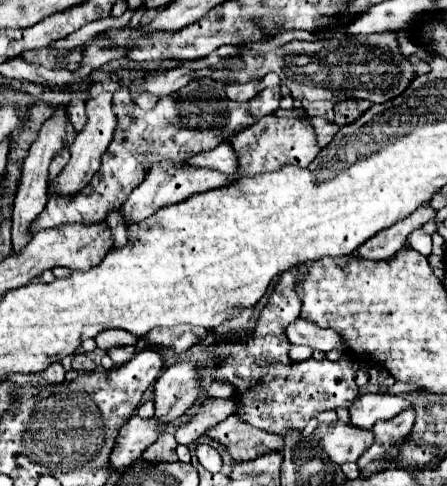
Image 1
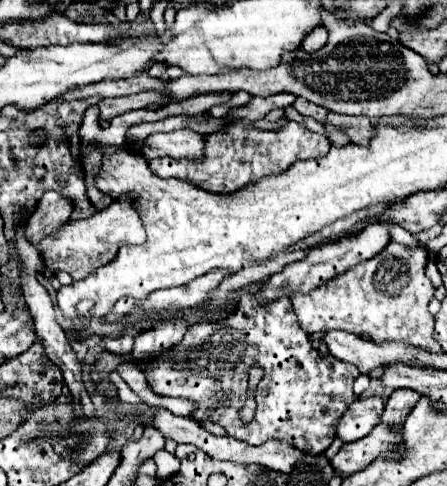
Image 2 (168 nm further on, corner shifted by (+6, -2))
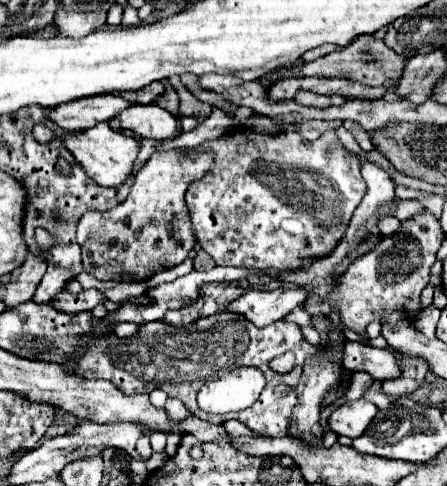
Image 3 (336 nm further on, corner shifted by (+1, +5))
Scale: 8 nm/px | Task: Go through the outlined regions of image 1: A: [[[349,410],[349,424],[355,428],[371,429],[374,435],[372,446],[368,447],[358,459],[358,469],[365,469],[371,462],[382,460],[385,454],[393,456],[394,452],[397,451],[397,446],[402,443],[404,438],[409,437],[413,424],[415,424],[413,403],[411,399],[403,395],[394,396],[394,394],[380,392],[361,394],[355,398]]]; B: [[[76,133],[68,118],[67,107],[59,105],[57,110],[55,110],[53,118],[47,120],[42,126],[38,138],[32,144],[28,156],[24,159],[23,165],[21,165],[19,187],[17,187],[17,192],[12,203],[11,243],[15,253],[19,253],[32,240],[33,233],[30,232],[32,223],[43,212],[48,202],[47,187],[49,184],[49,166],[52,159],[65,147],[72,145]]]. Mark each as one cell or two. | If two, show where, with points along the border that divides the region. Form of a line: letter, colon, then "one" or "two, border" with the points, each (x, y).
A: two, border (412, 407), (404, 409), (394, 417), (380, 419), (371, 429)
B: one

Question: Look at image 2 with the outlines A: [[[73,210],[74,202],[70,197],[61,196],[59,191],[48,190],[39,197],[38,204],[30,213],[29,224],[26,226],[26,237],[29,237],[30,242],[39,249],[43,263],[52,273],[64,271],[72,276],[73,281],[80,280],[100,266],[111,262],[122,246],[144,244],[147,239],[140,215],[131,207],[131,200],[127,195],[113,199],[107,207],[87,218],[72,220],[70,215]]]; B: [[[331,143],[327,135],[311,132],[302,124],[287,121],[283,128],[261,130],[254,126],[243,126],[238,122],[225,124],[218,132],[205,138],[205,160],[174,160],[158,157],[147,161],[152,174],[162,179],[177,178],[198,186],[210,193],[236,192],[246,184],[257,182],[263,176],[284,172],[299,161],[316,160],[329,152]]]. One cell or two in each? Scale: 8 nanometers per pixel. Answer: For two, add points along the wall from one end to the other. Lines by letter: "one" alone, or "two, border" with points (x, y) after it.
A: two, border (70, 219), (62, 223), (53, 232), (45, 235), (38, 242), (38, 247)
B: one

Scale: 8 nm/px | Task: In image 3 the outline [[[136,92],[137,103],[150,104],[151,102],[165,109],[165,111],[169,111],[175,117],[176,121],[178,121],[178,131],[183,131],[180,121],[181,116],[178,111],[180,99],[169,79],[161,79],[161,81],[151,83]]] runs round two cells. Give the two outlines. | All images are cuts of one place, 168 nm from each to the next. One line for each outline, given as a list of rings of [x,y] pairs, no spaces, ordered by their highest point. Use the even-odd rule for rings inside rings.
[[[161,79],[161,81],[159,82],[165,85],[166,91],[161,97],[154,99],[154,101],[152,101],[151,103],[165,109],[165,111],[169,111],[175,117],[176,121],[178,121],[178,131],[182,132],[183,130],[180,121],[181,116],[178,111],[180,103],[179,96],[175,89],[172,87],[169,79]]]
[[[154,82],[147,87],[143,87],[143,89],[139,89],[137,92],[137,103],[145,103],[150,104],[150,102],[154,101],[158,97],[161,97],[163,93],[165,93],[166,88],[163,83]]]

